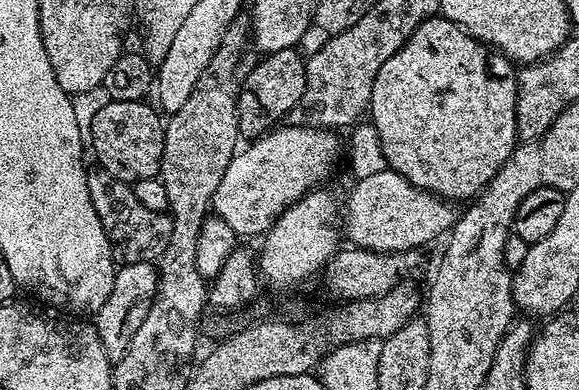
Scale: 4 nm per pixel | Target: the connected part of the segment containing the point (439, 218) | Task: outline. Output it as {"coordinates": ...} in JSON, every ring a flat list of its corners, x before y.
{"coordinates":[[390,168,366,176,354,185,347,194,347,206,345,202,341,210,341,226,352,247,386,254,419,250,439,237,442,239,455,225,457,210,448,199,417,188]]}

